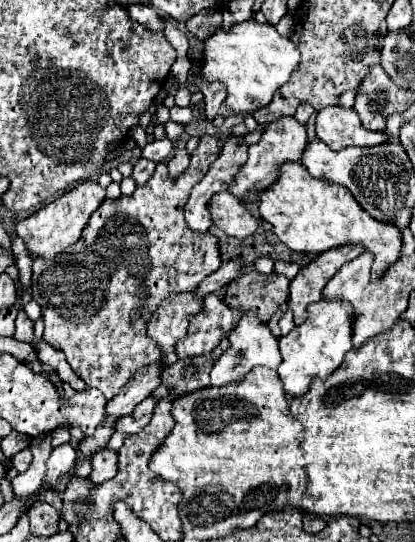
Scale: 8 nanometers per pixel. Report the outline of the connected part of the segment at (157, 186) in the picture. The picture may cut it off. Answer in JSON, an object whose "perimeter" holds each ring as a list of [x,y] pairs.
{"perimeter":[[[202,135],[182,177],[172,181],[164,163],[158,163],[150,181],[136,187],[130,197],[122,195],[114,201],[106,199],[90,217],[80,241],[66,249],[66,253],[60,253],[54,261],[34,259],[32,297],[42,307],[42,319],[46,325],[44,341],[64,351],[72,371],[84,383],[98,387],[106,397],[114,397],[114,393],[120,391],[120,383],[130,381],[138,367],[158,361],[158,345],[146,335],[146,325],[162,301],[196,289],[204,277],[220,267],[218,239],[210,233],[206,233],[206,237],[190,237],[190,229],[186,229],[186,223],[182,221],[182,209],[186,197],[190,197],[190,189],[206,175],[218,153],[220,147],[216,137]]]}

